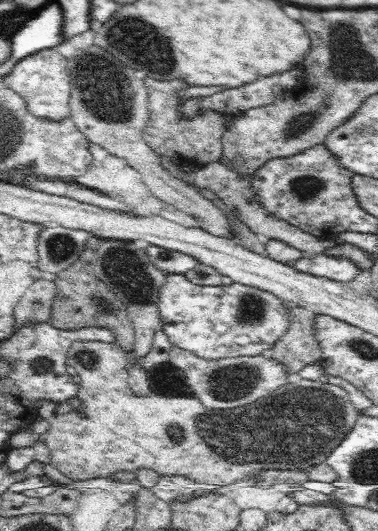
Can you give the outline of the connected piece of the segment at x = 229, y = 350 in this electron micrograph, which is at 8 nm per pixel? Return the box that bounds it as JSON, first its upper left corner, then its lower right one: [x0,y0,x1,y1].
[159,274,291,360]

